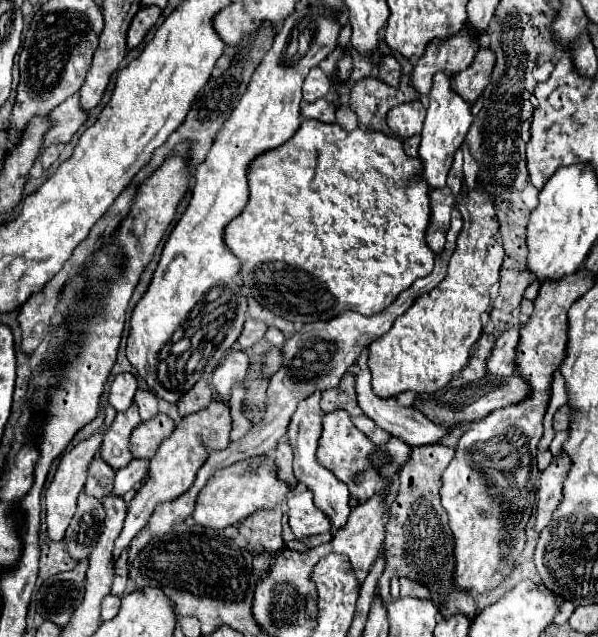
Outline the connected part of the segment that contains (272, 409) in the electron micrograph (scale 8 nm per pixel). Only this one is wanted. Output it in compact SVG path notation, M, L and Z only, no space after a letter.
M454 206L454 210L452 210L452 228L448 230L448 236L446 236L446 248L444 248L444 252L436 258L434 270L432 270L428 276L416 280L406 292L402 292L402 294L394 300L394 304L390 304L390 308L386 308L386 312L378 312L378 314L374 314L374 316L362 316L362 314L358 314L358 312L342 312L340 316L334 316L334 318L330 318L330 320L326 320L326 322L304 324L290 340L286 340L286 344L284 344L284 348L286 348L286 350L284 350L284 364L282 364L282 368L272 376L272 380L270 380L270 384L268 384L268 390L266 390L266 414L264 414L262 422L254 424L240 440L230 442L228 448L224 448L224 450L210 450L210 456L208 456L208 460L204 462L204 466L198 470L196 480L194 480L194 484L190 486L190 490L184 492L182 496L178 496L174 502L164 502L164 504L160 504L160 508L156 508L154 516L150 518L148 526L138 534L136 540L132 540L130 550L128 550L130 560L132 560L152 538L170 532L170 528L172 528L176 522L188 518L188 516L194 512L196 496L198 496L198 492L204 488L204 484L206 484L206 480L212 476L212 472L216 472L216 470L220 470L220 468L226 468L226 466L230 466L230 464L234 464L234 462L238 462L238 460L246 460L246 458L260 456L260 454L268 454L270 450L274 450L276 444L278 444L278 440L280 440L280 436L286 434L288 424L290 424L290 416L294 414L298 402L304 400L304 398L308 398L308 396L310 396L312 392L316 392L316 390L326 390L326 388L338 386L340 378L346 374L346 370L350 368L350 364L354 364L354 360L360 356L362 348L370 346L378 336L386 334L386 332L392 328L394 320L396 320L398 316L402 316L402 314L414 304L414 300L416 300L418 296L422 296L424 292L430 292L432 288L436 288L436 286L444 280L446 268L448 268L448 258L450 258L450 254L454 252L456 236L458 236L458 230L462 228L460 224L462 224L460 212L458 212L458 208Z

